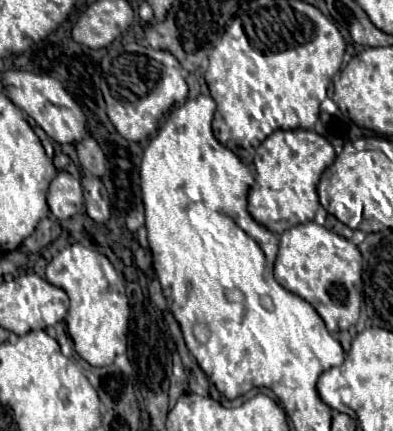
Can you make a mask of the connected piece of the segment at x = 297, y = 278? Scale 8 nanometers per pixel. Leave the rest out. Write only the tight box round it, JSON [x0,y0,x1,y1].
[275,222,362,334]

